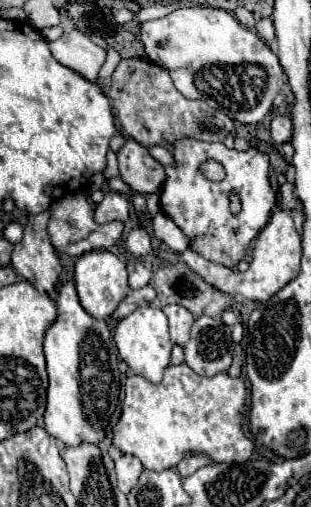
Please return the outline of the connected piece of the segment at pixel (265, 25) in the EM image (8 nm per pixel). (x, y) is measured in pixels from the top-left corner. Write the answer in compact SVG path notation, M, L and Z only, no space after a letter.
M262 17L262 19L256 23L256 31L258 31L258 35L260 35L272 49L276 49L276 43L274 43L274 25L272 25L272 19L270 19L270 17Z

